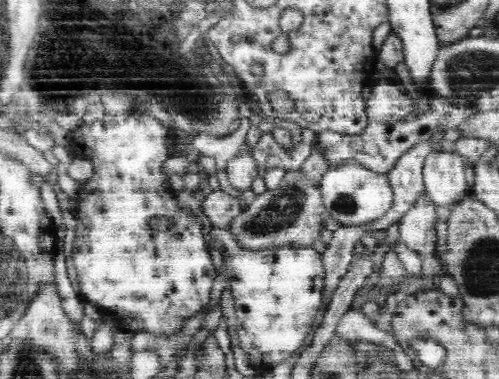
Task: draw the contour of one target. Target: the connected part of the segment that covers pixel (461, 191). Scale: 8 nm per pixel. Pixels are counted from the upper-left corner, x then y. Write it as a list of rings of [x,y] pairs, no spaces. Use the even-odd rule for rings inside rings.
[[[431,151],[423,162],[425,194],[434,204],[442,206],[454,205],[471,196],[466,181],[466,169],[470,164],[474,162],[456,152]]]

